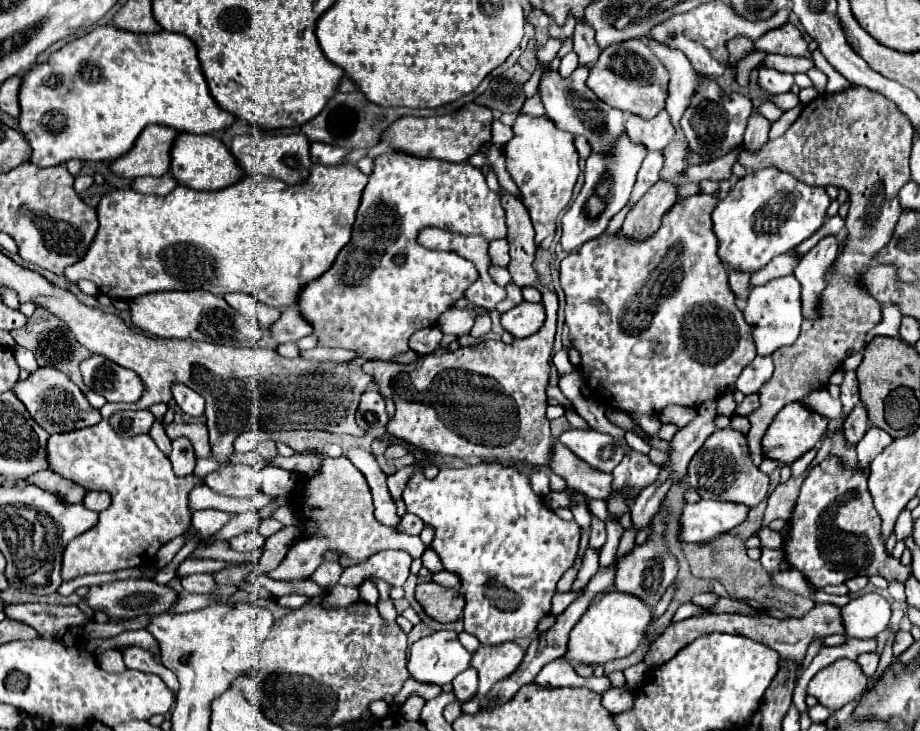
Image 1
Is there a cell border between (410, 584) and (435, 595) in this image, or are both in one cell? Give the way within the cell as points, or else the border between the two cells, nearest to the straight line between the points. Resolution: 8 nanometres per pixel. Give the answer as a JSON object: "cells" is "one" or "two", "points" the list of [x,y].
{"cells":"two","points":[[419,583],[418,586],[416,586],[416,600],[418,600],[418,604],[422,606],[424,611]]}

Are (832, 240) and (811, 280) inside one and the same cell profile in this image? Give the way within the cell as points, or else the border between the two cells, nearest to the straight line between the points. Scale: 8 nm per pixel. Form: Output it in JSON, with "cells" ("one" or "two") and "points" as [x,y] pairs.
{"cells":"one","points":[[822,247],[818,262]]}

